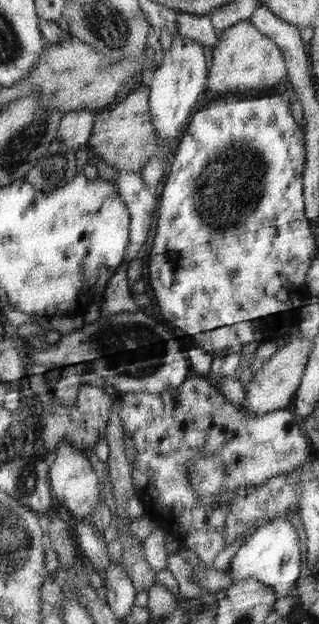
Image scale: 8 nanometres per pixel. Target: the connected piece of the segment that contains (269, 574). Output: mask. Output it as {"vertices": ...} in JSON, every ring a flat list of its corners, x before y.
{"vertices":[[275,520,267,526,259,526,246,539,231,559,228,569,233,583,243,580,259,580,259,582,273,588,279,597,290,595,298,588,299,577,303,573,301,565,301,543,297,529,291,521]]}

